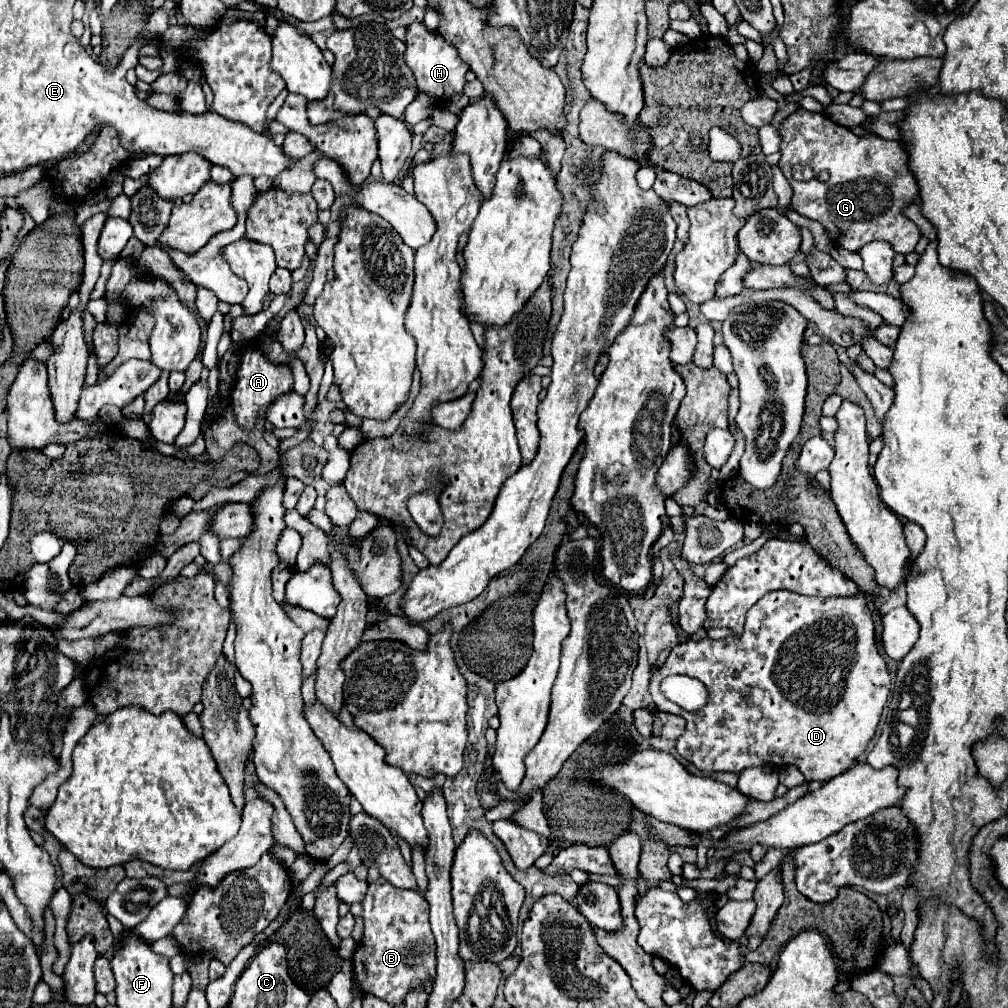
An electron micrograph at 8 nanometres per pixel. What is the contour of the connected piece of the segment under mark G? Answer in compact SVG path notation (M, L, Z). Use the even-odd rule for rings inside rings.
M798 108L790 118L784 120L784 124L780 126L780 134L782 134L780 154L782 154L782 158L780 158L778 166L794 190L790 206L798 214L820 222L828 234L828 238L838 248L858 252L862 246L866 246L872 240L884 240L892 246L894 252L908 254L914 250L914 246L918 244L918 238L920 238L918 226L904 216L904 208L908 208L920 194L918 182L916 182L914 174L910 172L908 152L902 148L900 140L886 140L886 138L880 138L878 134L874 134L870 130L868 120L864 122L864 128L868 134L856 136L848 128L830 120L826 114L808 112L802 108ZM796 164L810 164L812 172L814 172L812 180L796 182L792 176Z

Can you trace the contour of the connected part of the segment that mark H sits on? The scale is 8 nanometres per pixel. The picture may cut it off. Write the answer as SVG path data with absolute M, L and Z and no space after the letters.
M412 22L406 34L406 62L410 64L418 90L434 96L438 102L446 102L454 92L462 92L464 76L468 72L468 64L458 56L458 52L446 42L426 42L426 26L424 22Z

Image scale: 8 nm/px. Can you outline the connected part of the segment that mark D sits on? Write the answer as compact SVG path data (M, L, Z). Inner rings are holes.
M774 590L774 592L768 592L764 598L760 598L748 610L748 618L746 618L746 626L744 626L742 636L730 636L730 638L724 638L724 640L704 638L704 640L698 640L698 642L688 640L688 642L682 642L678 646L674 646L672 652L668 654L666 662L658 670L654 670L652 680L650 680L650 694L652 694L652 702L658 710L678 714L678 716L686 718L686 730L676 740L676 750L682 758L692 762L698 770L704 770L704 772L740 772L744 768L762 766L762 764L772 764L772 766L778 766L778 768L786 766L786 764L792 764L804 774L804 778L808 782L812 782L812 780L830 780L830 778L846 772L856 762L856 758L866 750L868 742L876 734L876 726L880 722L882 708L884 708L884 704L888 700L888 694L890 694L890 684L892 682L890 682L890 672L886 668L886 660L876 648L872 612L868 610L866 598L862 594L840 596L840 598L836 598L836 596L822 598L822 596L804 596L804 594L796 594L796 592L790 592L790 590ZM672 674L686 674L686 676L692 676L692 678L698 678L700 682L704 682L708 692L710 692L708 704L698 712L686 712L676 702L668 700L660 690L660 682L664 678L672 676Z

